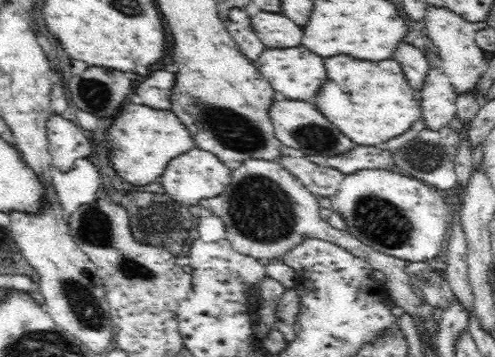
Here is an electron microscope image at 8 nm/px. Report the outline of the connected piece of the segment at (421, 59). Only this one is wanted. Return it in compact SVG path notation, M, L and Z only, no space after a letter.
M400 41L396 45L392 56L394 56L396 62L400 63L408 84L414 90L421 90L429 66L422 49L418 49L405 41Z

